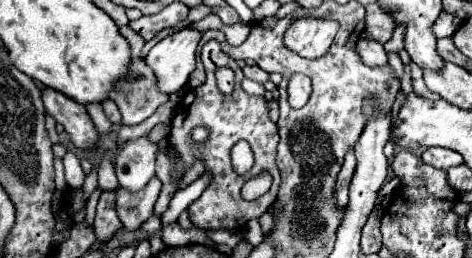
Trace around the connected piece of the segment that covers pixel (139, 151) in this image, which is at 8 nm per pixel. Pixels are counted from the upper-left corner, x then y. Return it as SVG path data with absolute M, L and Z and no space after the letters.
M146 137L128 141L116 159L116 175L122 189L136 193L146 187L154 177L154 153L158 145L150 143Z

